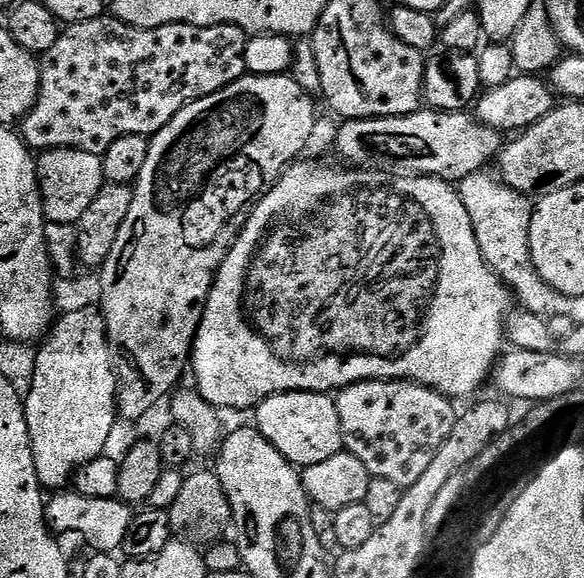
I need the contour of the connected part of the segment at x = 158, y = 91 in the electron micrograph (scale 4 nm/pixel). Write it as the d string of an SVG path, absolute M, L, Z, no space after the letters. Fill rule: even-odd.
M100 17L93 21L81 21L64 26L59 32L57 45L49 49L41 57L39 65L39 96L35 106L31 108L28 115L24 115L21 120L21 138L32 152L42 153L68 147L69 149L81 149L85 153L103 156L121 137L130 135L146 135L148 137L157 134L162 127L169 125L173 117L177 117L179 110L192 99L200 99L206 95L212 95L220 91L225 85L233 85L242 75L248 74L247 62L245 61L245 49L247 48L248 32L241 30L235 23L226 23L225 25L209 25L208 27L198 27L188 23L170 23L160 27L131 27L128 23L123 23L120 19L114 17Z

